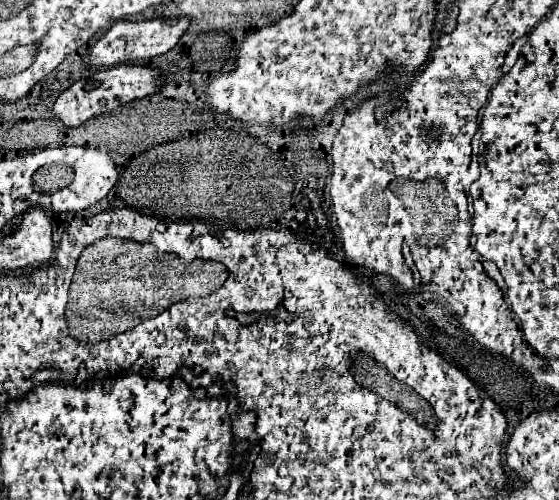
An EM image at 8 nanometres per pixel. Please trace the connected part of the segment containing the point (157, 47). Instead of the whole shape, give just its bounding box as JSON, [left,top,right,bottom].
[86,17,190,65]

